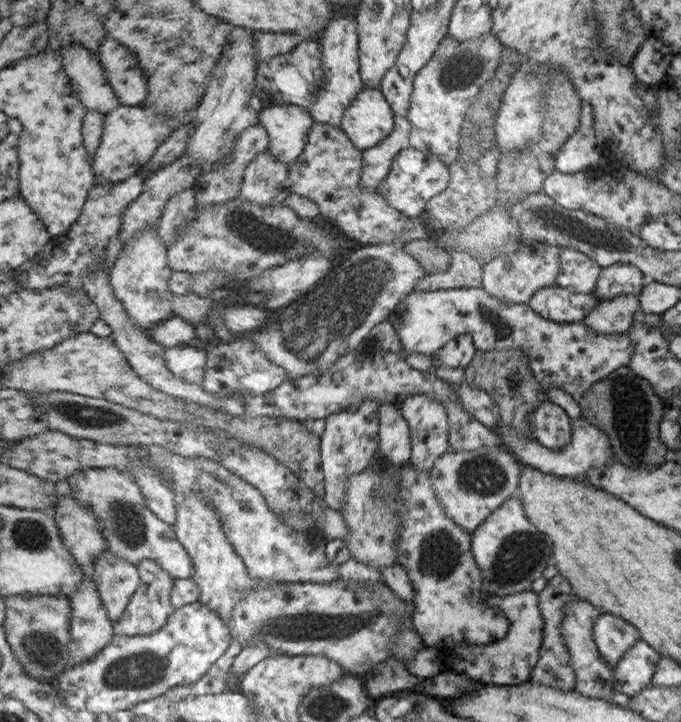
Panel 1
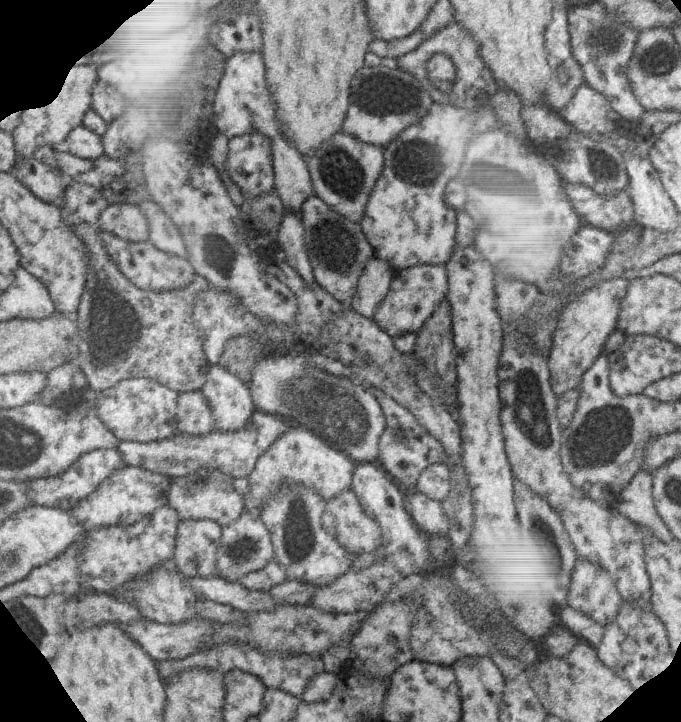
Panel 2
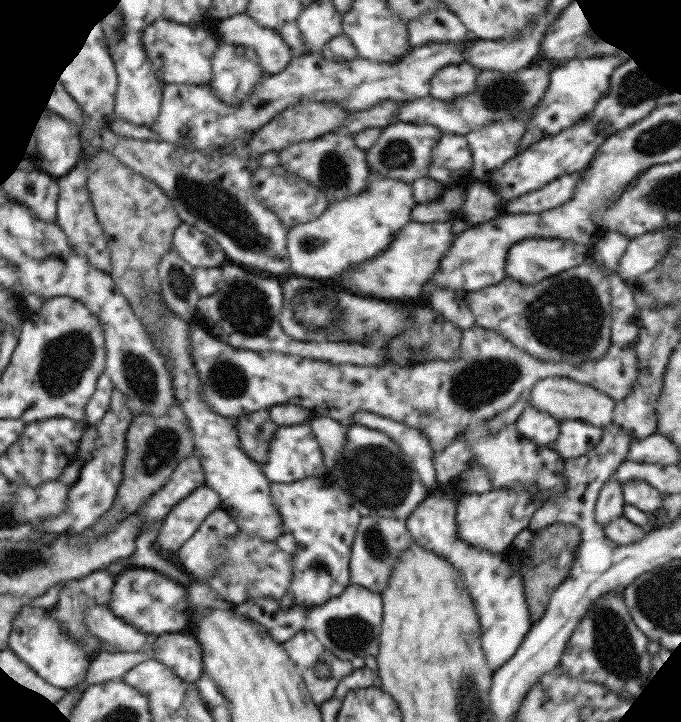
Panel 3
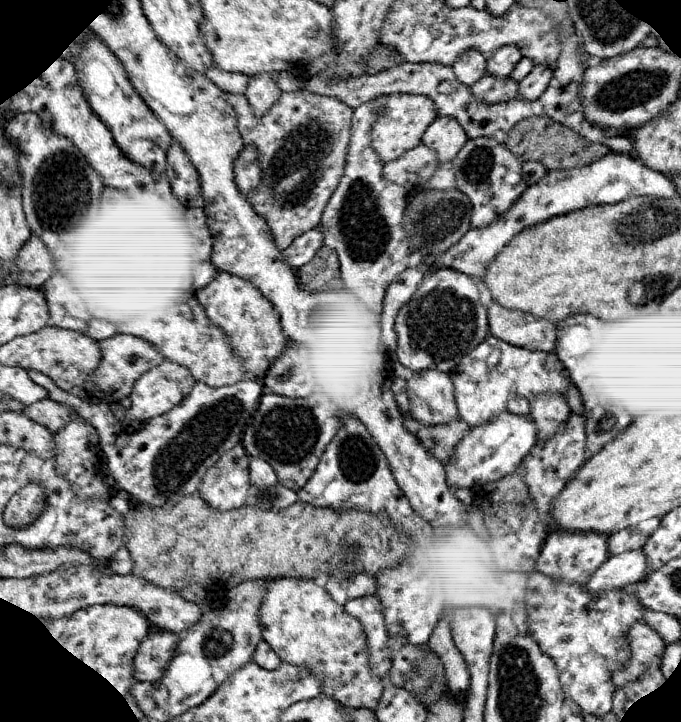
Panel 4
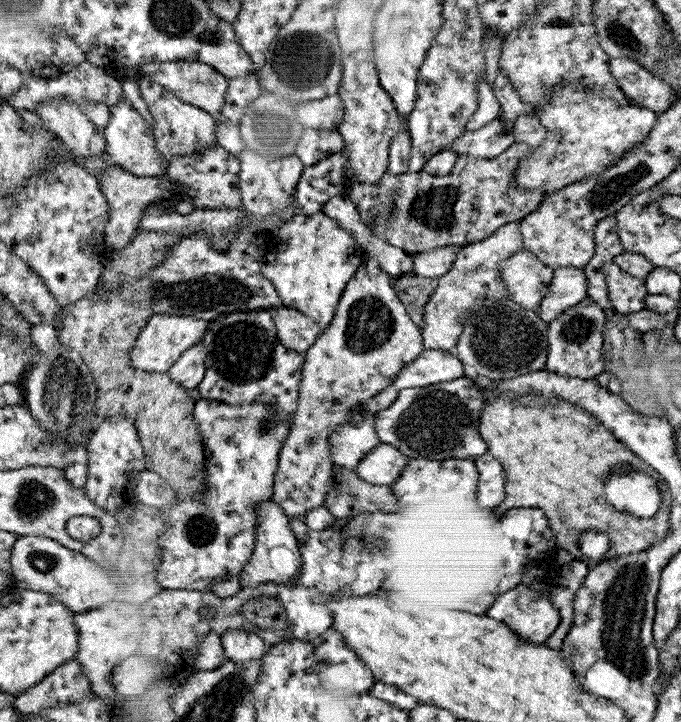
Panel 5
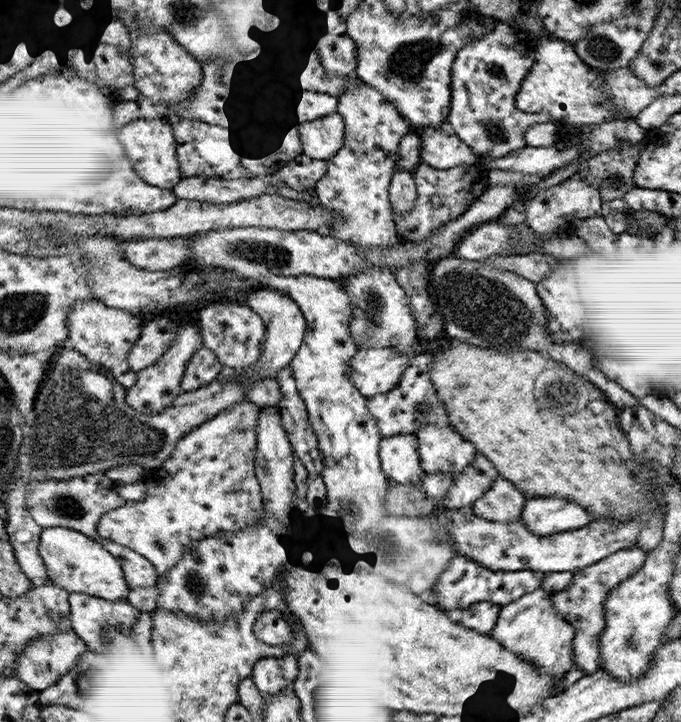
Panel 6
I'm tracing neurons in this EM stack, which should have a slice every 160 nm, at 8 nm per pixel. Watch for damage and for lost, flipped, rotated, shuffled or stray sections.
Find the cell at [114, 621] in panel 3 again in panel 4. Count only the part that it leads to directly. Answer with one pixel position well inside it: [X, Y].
[621, 569]

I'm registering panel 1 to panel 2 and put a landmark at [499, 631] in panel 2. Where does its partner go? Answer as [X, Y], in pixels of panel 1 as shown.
[22, 323]

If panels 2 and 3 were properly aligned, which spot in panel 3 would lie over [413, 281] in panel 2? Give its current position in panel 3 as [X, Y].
[287, 460]

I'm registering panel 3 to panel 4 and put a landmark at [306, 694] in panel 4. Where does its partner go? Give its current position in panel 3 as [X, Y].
[13, 342]

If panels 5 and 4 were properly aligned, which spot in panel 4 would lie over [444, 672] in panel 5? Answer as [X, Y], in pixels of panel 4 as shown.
[651, 479]

